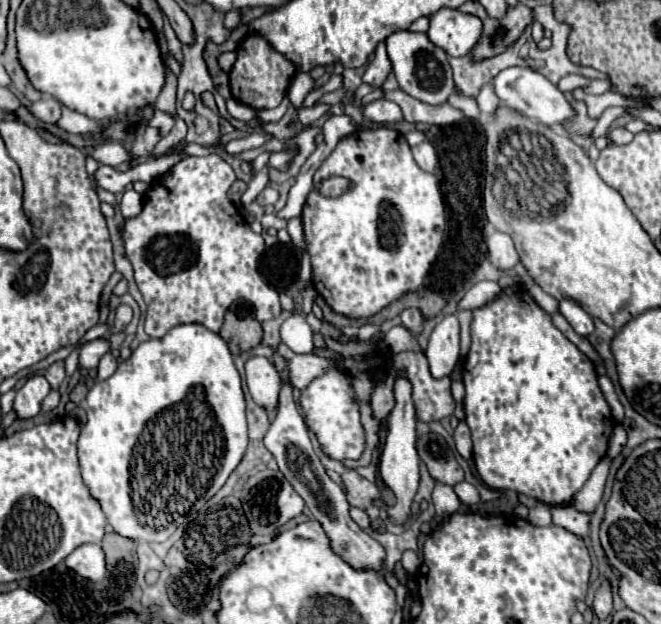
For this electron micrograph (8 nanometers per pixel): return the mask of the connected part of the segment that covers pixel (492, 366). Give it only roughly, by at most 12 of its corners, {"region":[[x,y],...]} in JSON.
{"region":[[523,302],[473,310],[489,488],[567,504],[607,454],[593,362]]}

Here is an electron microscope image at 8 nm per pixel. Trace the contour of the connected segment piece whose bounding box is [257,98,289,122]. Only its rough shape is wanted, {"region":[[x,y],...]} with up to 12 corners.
{"region":[[285,98],[273,110],[259,110],[257,118],[263,122],[277,122],[289,108]]}

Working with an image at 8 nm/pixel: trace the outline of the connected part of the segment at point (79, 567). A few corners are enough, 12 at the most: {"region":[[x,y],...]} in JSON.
{"region":[[99,544],[77,546],[65,564],[91,582],[105,578]]}

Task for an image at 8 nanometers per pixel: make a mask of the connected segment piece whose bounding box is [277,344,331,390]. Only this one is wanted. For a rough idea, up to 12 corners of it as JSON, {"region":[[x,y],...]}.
{"region":[[285,344],[277,350],[287,358],[289,380],[305,390],[331,368],[315,354],[295,354]]}

